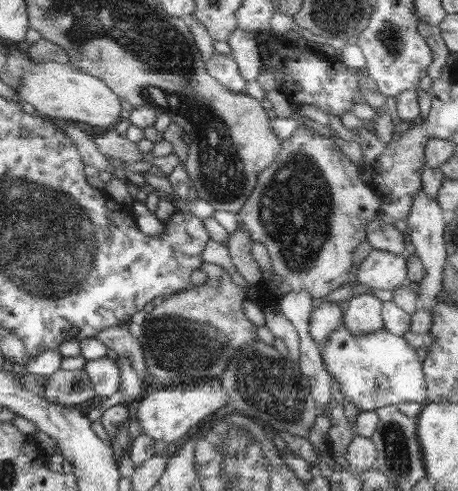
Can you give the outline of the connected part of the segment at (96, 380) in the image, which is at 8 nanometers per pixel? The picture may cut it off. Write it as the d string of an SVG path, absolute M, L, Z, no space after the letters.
M102 358L89 361L84 370L90 373L94 390L103 398L116 394L122 384L122 371L120 371L119 360Z

